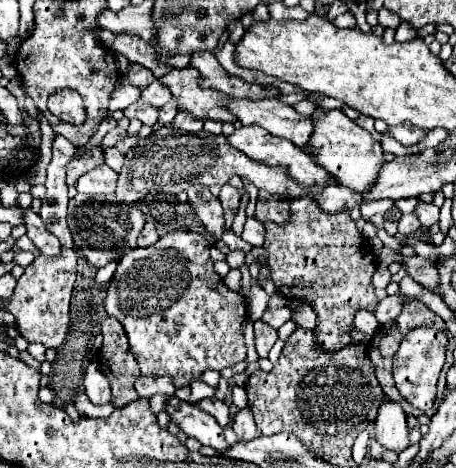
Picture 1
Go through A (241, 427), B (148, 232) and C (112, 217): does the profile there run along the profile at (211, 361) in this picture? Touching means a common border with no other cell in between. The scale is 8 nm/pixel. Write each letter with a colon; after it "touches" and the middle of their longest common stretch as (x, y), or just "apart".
A: apart
B: touches (149, 245)
C: touches (125, 253)

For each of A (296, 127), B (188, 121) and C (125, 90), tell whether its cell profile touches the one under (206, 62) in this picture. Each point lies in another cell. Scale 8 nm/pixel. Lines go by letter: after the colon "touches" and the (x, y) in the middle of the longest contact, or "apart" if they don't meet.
A: touches (252, 98)
B: apart
C: apart

